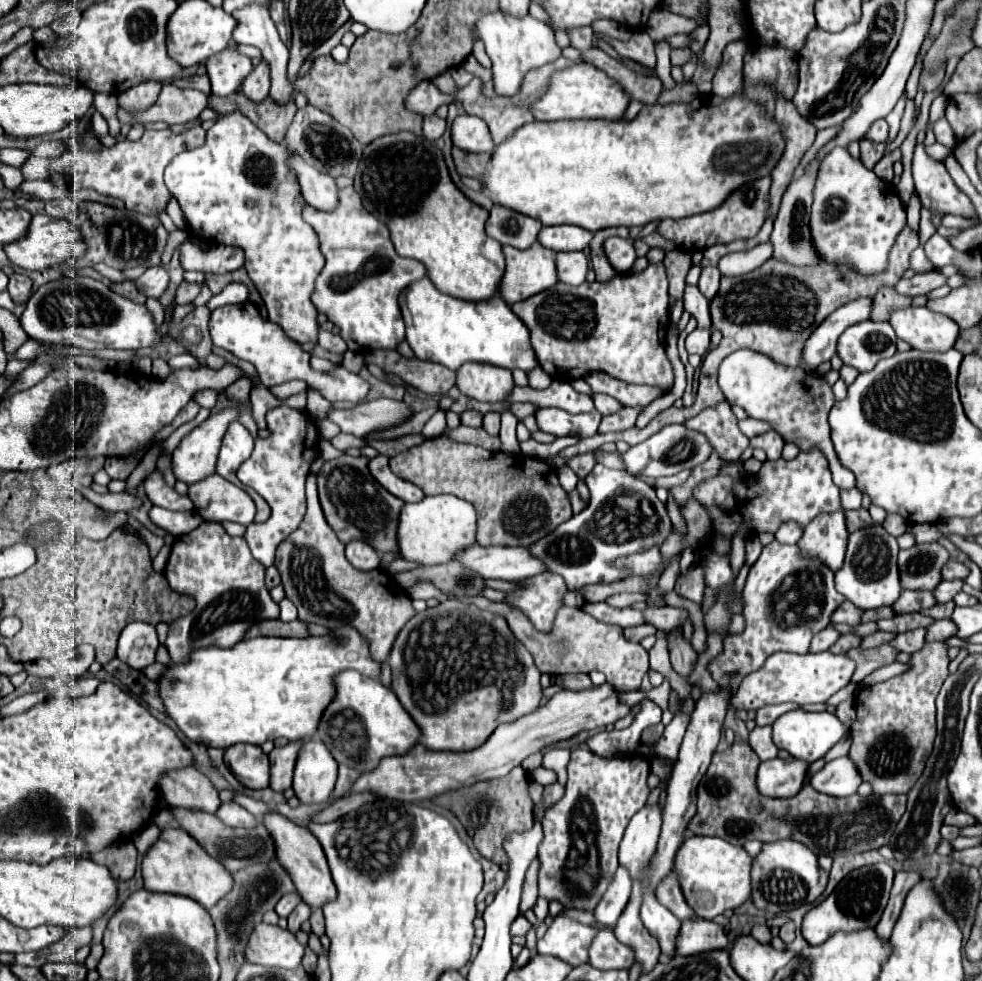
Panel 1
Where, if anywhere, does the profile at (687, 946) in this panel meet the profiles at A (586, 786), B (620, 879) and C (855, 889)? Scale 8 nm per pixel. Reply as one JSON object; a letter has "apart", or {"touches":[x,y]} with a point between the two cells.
{"A":"apart","B":"apart","C":"apart"}

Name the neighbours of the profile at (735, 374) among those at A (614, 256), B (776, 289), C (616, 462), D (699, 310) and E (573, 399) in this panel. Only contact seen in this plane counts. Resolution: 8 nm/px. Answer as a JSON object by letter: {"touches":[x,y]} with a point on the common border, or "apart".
{"A":"apart","B":{"touches":[756,352]},"C":"apart","D":"apart","E":"apart"}

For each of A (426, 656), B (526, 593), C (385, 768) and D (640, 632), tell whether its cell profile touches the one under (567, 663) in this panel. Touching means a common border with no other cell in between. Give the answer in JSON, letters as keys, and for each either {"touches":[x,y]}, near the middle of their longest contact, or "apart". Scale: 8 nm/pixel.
{"A":{"touches":[510,630]},"B":{"touches":[531,620]},"C":{"touches":[613,686]},"D":{"touches":[629,640]}}

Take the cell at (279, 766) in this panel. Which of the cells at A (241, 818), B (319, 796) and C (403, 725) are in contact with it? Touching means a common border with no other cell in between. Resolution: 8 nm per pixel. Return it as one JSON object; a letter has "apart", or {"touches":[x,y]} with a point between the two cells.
{"A":"apart","B":{"touches":[294,764]},"C":"apart"}

